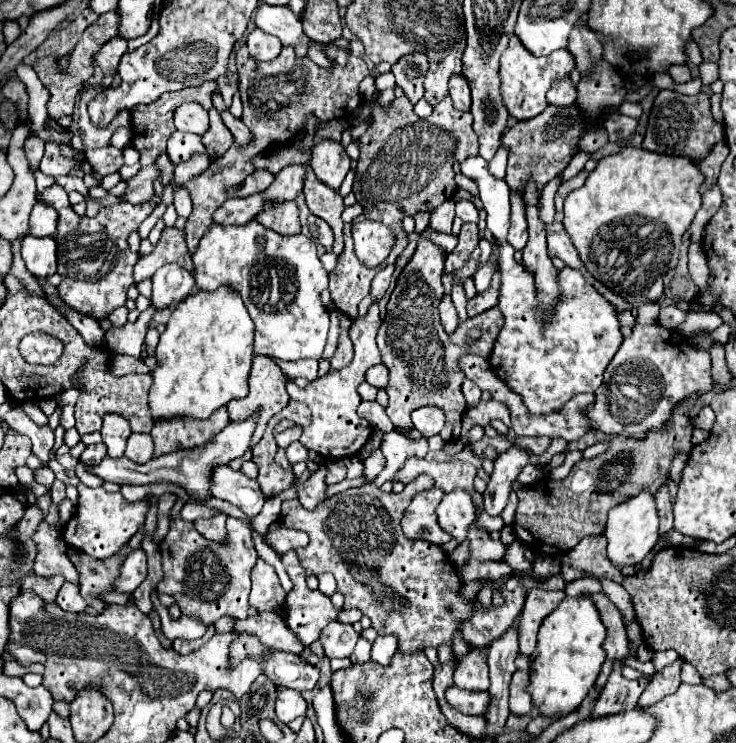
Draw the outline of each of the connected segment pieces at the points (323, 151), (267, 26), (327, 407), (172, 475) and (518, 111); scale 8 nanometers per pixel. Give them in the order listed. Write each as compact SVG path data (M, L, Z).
M325 138L313 146L311 168L321 182L337 190L351 168L351 158L341 142Z
M263 4L255 12L255 24L257 24L257 28L277 36L283 46L297 46L297 44L311 46L311 44L317 44L315 40L311 40L305 34L299 16L293 14L291 10L287 10L287 6Z
M371 304L367 316L363 320L355 320L349 328L349 338L355 348L355 356L351 364L337 372L325 374L321 380L311 382L307 388L299 388L295 382L287 388L293 400L307 404L311 410L311 424L303 426L303 434L299 438L299 442L305 448L319 452L325 458L345 458L347 454L357 454L363 448L365 440L371 436L371 424L361 416L357 416L357 406L361 402L357 386L365 382L365 372L373 364L381 362L381 352L375 342L379 326L381 326L379 306Z
M259 410L255 414L251 414L247 420L243 422L229 422L223 432L219 432L215 438L211 438L211 442L197 446L197 448L185 448L185 450L175 450L171 454L161 454L157 458L151 458L145 464L137 464L129 458L111 458L105 456L103 462L99 462L99 466L85 466L91 474L99 476L101 480L107 482L115 482L115 484L155 484L155 482L169 482L169 484L177 484L183 486L191 496L195 498L209 498L211 492L207 490L207 474L211 472L211 466L217 464L227 464L233 458L243 456L249 450L251 444L251 436L255 432L259 420Z
M513 36L509 40L509 48L503 52L501 56L501 66L499 66L499 74L501 74L501 90L503 90L503 102L507 102L507 110L511 116L515 116L517 120L529 120L535 118L537 114L541 114L547 106L545 106L545 94L547 90L567 78L575 68L575 58L569 50L557 50L549 56L533 56L517 36Z

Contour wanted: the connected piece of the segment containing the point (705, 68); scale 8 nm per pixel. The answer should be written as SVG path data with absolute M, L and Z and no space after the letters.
M703 62L703 64L699 66L699 70L701 70L701 80L703 80L703 84L711 84L711 82L715 82L715 80L719 78L719 74L717 74L717 64L715 64L715 62Z

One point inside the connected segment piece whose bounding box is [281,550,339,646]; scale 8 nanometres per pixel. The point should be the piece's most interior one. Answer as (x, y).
(308, 611)

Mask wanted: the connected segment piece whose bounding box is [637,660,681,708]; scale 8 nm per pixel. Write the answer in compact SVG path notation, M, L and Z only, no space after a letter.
M681 660L665 666L663 672L659 672L659 674L653 676L651 684L647 686L645 694L641 694L641 698L639 698L637 704L641 708L647 708L647 706L653 706L653 704L661 702L667 694L673 694L681 686L679 672L681 672Z

